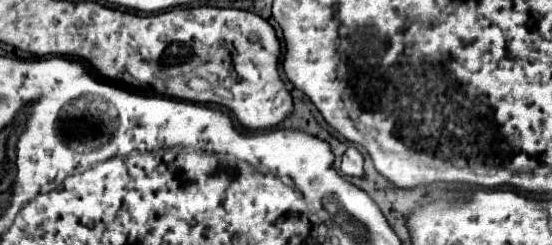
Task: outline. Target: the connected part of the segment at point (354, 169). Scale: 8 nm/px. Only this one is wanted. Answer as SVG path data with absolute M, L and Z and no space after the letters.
M349 147L345 151L341 171L345 175L351 175L351 177L361 177L363 175L363 155L355 147Z

